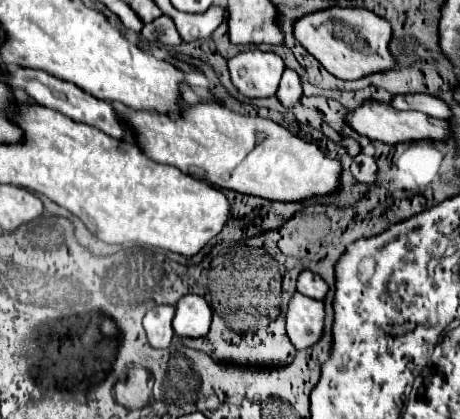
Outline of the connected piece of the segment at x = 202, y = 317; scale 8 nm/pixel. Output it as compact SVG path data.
M183 295L177 303L173 331L179 337L201 337L211 325L211 307L201 295Z

